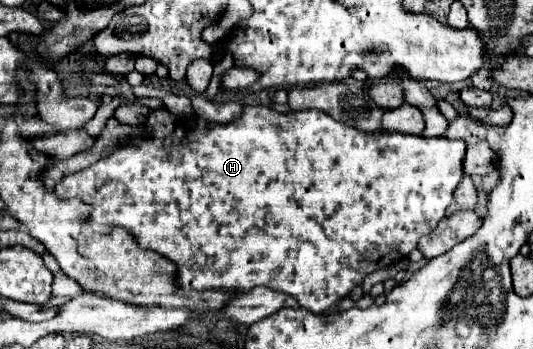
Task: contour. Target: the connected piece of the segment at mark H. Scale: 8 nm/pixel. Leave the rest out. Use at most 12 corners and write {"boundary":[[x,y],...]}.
{"boundary":[[191,116],[65,176],[183,288],[325,312],[445,216],[467,144]]}

